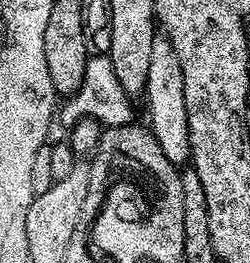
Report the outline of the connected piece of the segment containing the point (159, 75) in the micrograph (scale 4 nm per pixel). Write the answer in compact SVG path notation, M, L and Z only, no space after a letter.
M162 32L156 33L153 40L149 55L149 72L145 75L145 88L141 98L142 101L147 101L146 125L157 144L161 144L165 160L169 160L177 168L186 167L191 157L191 141L189 112L185 112L185 76L181 76L181 62L177 60L177 52L173 52L173 44Z

